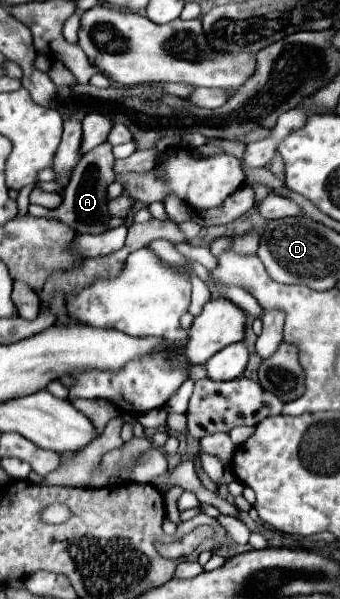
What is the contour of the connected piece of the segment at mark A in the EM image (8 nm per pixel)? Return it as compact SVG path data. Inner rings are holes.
M106 141L92 151L88 151L82 161L78 163L76 171L72 173L72 179L62 195L62 205L58 209L44 209L38 205L28 207L28 213L34 217L54 217L60 219L62 223L68 223L74 227L78 233L90 233L90 235L100 235L106 233L108 223L110 223L110 213L108 213L108 185L116 179L114 173L114 155L112 155L112 145Z

